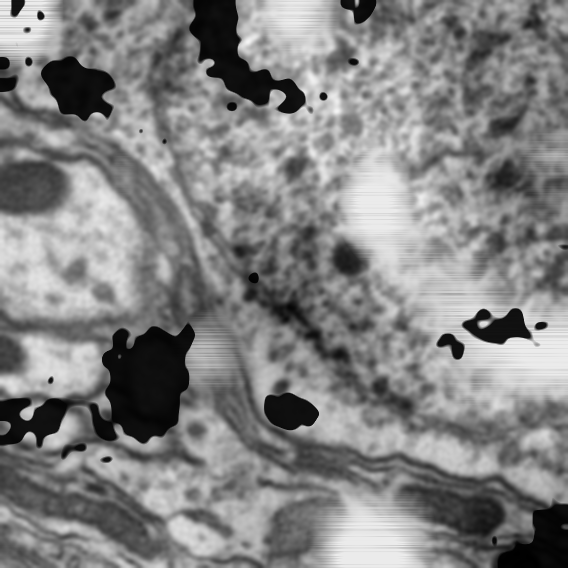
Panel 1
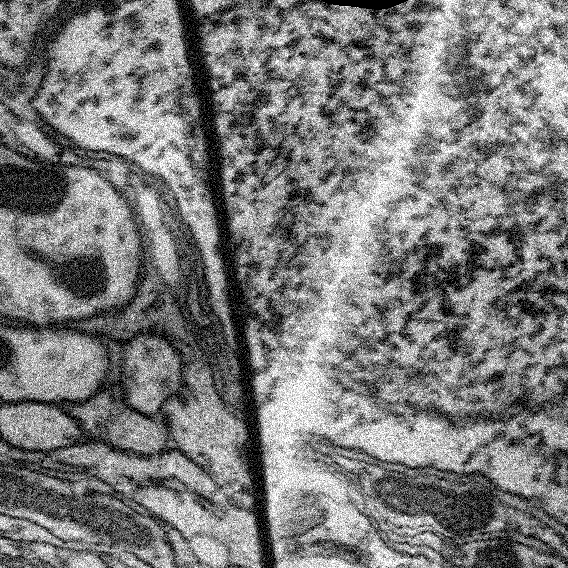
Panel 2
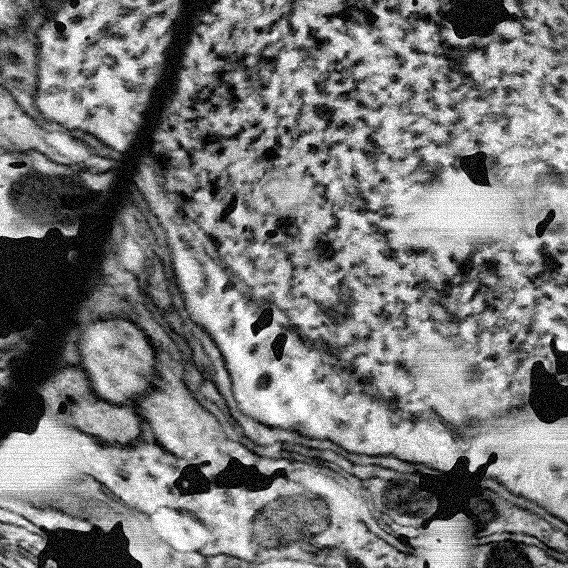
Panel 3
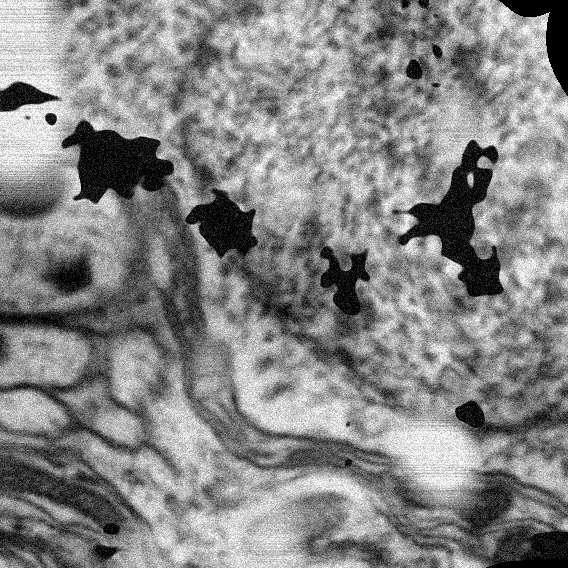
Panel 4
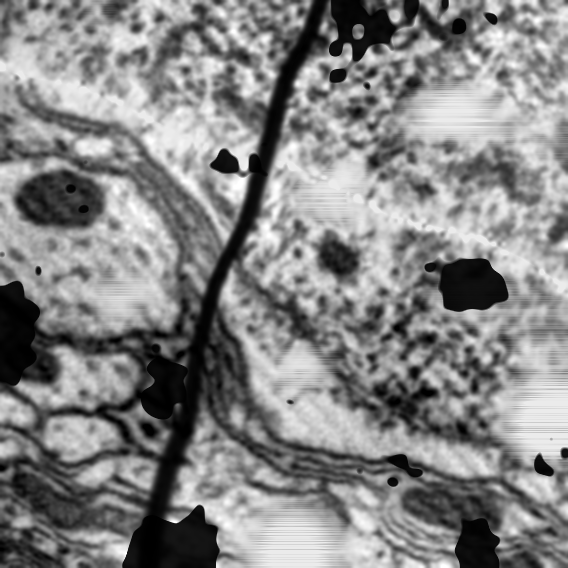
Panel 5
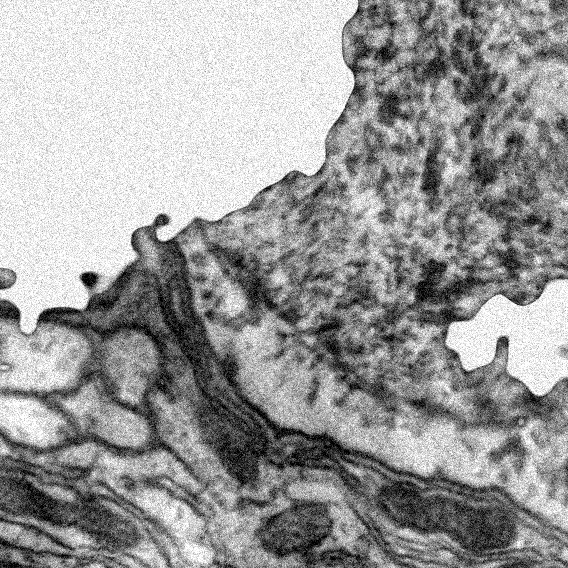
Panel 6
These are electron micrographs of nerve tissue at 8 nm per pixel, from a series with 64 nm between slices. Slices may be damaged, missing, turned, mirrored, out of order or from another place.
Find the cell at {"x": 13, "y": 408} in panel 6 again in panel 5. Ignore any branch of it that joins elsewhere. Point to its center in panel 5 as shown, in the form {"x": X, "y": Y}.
{"x": 70, "y": 438}

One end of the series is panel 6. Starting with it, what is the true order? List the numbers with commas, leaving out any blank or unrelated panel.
6, 2, 4, 3, 1, 5

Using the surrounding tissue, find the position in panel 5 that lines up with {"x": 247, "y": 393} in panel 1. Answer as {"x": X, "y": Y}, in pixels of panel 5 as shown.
{"x": 238, "y": 394}

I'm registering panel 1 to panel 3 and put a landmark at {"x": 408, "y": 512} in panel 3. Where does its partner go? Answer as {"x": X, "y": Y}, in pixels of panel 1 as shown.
{"x": 417, "y": 516}

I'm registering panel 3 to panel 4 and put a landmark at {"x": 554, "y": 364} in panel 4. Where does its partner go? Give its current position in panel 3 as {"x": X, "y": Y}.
{"x": 538, "y": 341}

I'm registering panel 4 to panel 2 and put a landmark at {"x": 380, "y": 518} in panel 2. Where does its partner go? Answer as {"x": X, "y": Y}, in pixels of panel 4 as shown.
{"x": 398, "y": 514}

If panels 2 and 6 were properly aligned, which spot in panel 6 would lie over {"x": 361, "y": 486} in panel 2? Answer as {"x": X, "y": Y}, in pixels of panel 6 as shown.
{"x": 367, "y": 496}

